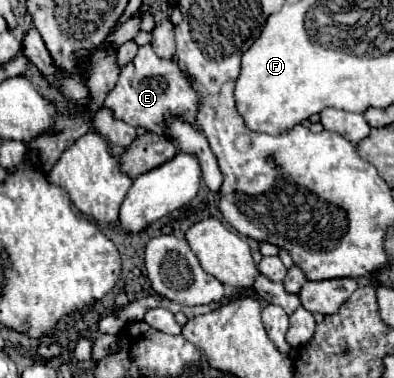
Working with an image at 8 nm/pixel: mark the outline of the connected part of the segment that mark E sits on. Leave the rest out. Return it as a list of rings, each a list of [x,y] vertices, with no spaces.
[[[144,45],[138,49],[138,55],[130,65],[126,65],[120,71],[118,83],[108,93],[106,107],[114,111],[114,115],[126,123],[136,123],[138,127],[150,127],[152,133],[168,137],[168,117],[178,117],[184,123],[190,123],[194,129],[196,125],[196,113],[198,113],[198,95],[192,89],[190,79],[182,73],[178,61],[172,59],[160,59],[150,45]]]

